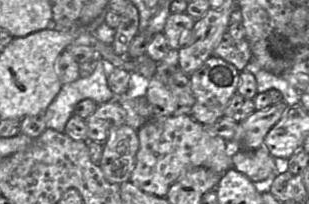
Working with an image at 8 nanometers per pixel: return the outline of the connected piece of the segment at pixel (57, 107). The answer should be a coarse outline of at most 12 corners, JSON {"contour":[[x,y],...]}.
{"contour":[[101,59],[88,78],[62,84],[44,113],[47,128],[63,133],[75,106],[115,100]]}

